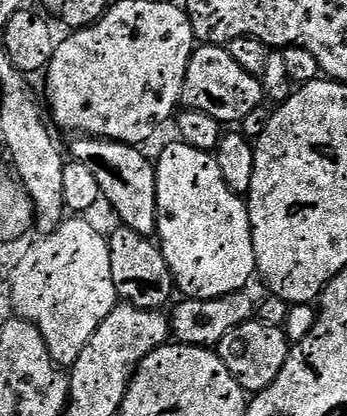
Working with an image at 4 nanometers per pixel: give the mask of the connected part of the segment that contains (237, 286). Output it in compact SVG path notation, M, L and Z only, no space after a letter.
M180 145L162 157L157 167L157 204L161 207L161 233L163 251L171 260L176 278L193 294L197 301L222 299L240 295L250 290L253 278L258 278L257 250L253 230L249 224L249 213L242 196L231 190L219 177L217 167L206 152L187 149Z

